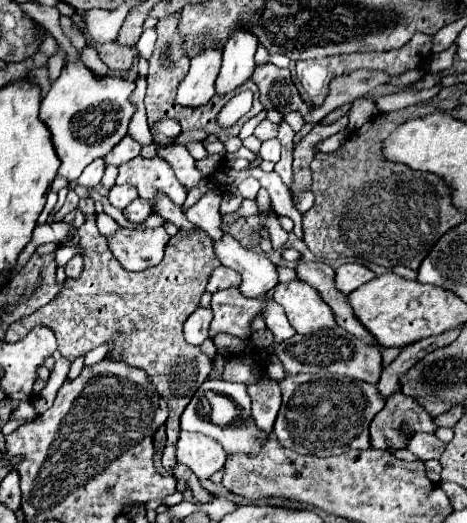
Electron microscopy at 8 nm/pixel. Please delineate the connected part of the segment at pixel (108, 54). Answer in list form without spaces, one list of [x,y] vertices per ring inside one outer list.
[[[112,42],[112,44],[102,44],[102,46],[92,44],[92,46],[98,50],[100,58],[106,62],[106,66],[108,66],[112,72],[116,72],[116,74],[120,74],[120,72],[124,72],[124,70],[128,70],[128,68],[132,66],[132,58],[134,58],[134,54],[136,54],[136,46],[126,48],[126,46],[120,46],[120,44],[116,44],[116,42]]]

